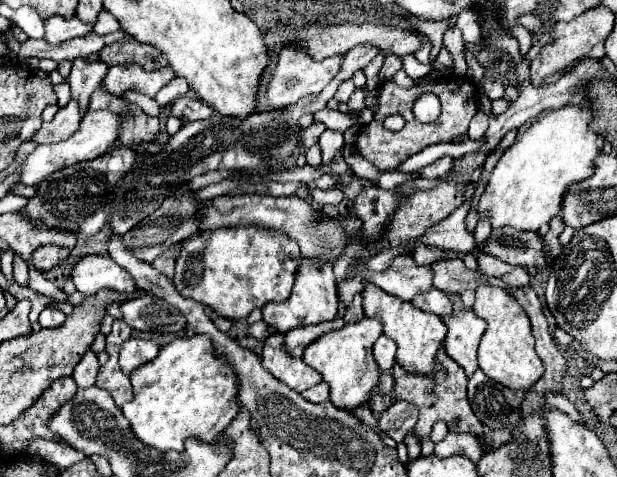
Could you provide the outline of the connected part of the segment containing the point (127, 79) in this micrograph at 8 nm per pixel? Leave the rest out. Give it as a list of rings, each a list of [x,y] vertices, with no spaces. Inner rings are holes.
[[[110,66],[108,74],[102,80],[102,86],[112,96],[124,96],[126,92],[140,92],[150,98],[156,96],[156,92],[166,86],[174,78],[174,72],[166,66],[162,70],[147,71],[138,66]]]

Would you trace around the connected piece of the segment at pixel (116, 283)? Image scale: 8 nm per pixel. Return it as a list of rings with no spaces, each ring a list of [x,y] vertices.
[[[84,256],[74,266],[72,280],[86,296],[96,294],[102,288],[112,288],[124,294],[132,294],[136,290],[130,274],[114,260],[110,260],[110,256]]]

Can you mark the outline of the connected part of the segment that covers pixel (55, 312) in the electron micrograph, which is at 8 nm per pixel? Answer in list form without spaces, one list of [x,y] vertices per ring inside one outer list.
[[[46,308],[42,314],[40,314],[40,326],[42,328],[56,328],[64,322],[64,312],[60,308]]]

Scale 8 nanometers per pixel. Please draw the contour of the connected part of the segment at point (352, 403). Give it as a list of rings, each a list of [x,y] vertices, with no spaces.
[[[362,318],[354,324],[344,324],[336,332],[326,332],[318,336],[304,352],[304,362],[318,370],[330,386],[330,400],[342,410],[354,410],[356,406],[368,404],[372,388],[378,384],[380,370],[372,356],[372,346],[382,334],[382,324],[376,318]]]

